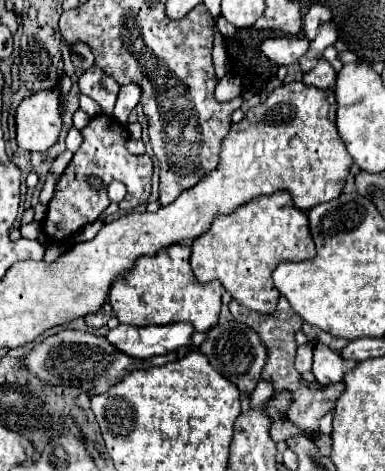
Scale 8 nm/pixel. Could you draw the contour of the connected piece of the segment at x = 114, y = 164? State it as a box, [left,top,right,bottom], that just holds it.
[43,114,153,242]

